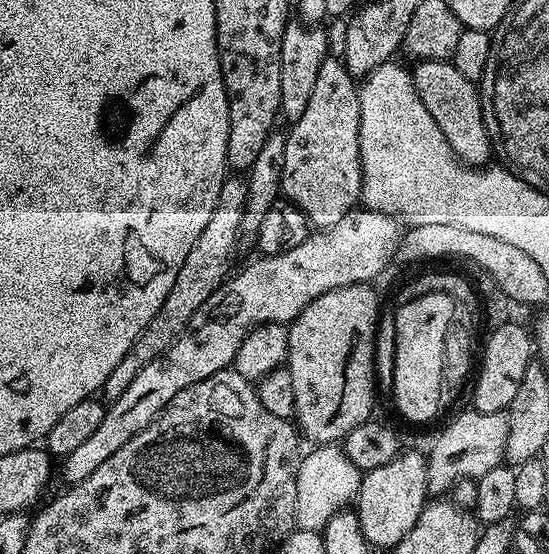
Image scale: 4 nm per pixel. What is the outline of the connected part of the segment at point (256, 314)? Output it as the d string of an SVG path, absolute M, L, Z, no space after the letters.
M354 209L347 212L335 225L314 230L299 245L286 247L285 251L278 255L261 255L254 263L247 264L237 275L238 281L241 282L237 287L237 308L226 319L209 319L198 331L193 329L182 335L158 359L151 361L151 365L147 365L147 369L143 369L143 373L139 373L139 377L135 377L131 385L127 385L127 393L123 393L123 397L112 400L99 429L95 429L95 433L91 433L91 437L87 437L87 441L83 441L79 449L64 456L64 482L69 485L81 483L88 475L95 473L95 469L99 469L99 465L103 465L103 461L107 461L111 453L119 453L119 449L123 449L123 445L127 445L131 437L135 437L140 431L147 429L147 425L154 423L161 410L179 392L211 377L217 371L226 370L237 356L243 337L247 337L254 327L262 327L265 323L288 325L295 317L299 317L299 313L303 313L303 309L307 309L311 301L315 301L315 297L323 297L323 293L331 293L331 289L343 289L356 283L372 284L373 278L388 265L389 257L400 244L402 234L402 224L393 216L368 209Z

